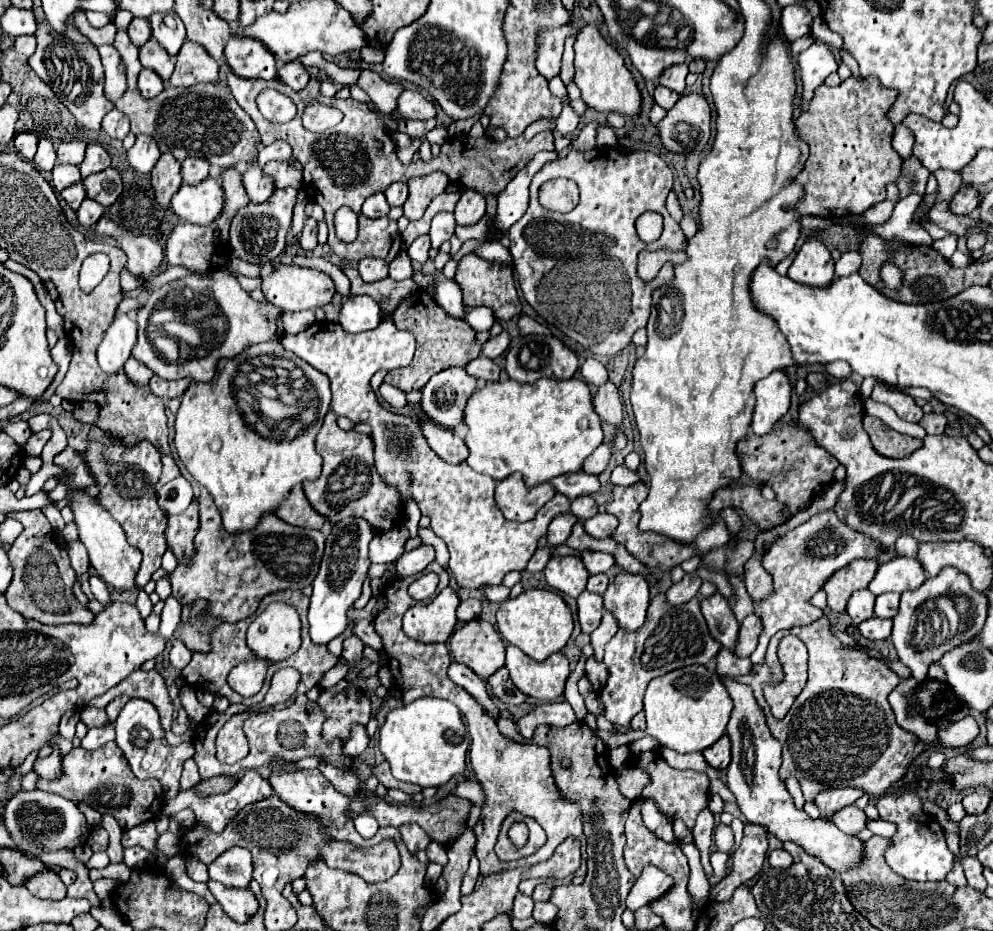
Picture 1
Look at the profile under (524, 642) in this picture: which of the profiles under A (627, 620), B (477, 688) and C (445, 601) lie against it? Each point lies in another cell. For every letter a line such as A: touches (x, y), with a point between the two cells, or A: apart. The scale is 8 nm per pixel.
A: apart
B: apart
C: apart

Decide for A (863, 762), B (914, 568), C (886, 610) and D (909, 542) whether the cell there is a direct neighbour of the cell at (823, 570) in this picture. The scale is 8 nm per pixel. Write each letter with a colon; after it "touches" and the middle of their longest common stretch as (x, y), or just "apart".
A: touches (786, 631)
B: touches (890, 560)
C: apart
D: touches (898, 550)

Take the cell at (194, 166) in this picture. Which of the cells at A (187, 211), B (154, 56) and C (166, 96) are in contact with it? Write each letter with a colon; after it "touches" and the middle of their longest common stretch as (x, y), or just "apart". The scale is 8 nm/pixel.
A: touches (195, 183)
B: apart
C: touches (198, 157)

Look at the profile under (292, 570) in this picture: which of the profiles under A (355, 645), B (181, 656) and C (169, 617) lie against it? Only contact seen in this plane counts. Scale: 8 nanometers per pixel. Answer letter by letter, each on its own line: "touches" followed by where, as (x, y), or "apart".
A: apart
B: touches (183, 643)
C: touches (176, 600)

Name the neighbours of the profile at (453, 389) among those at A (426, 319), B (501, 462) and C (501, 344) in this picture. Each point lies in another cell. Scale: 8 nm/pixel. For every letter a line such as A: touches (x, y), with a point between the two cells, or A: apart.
A: touches (440, 371)
B: touches (466, 404)
C: apart

